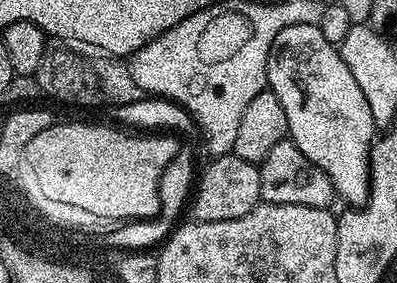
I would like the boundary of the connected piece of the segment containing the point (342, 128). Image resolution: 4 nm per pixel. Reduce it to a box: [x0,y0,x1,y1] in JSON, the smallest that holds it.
[267,23,377,208]

